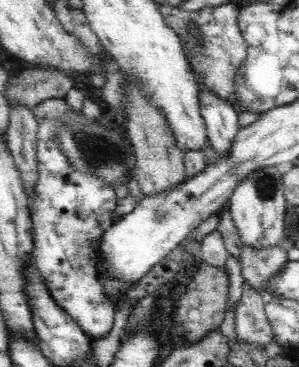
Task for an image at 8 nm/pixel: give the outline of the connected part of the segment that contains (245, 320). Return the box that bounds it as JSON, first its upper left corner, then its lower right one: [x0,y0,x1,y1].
[235,280,274,348]

